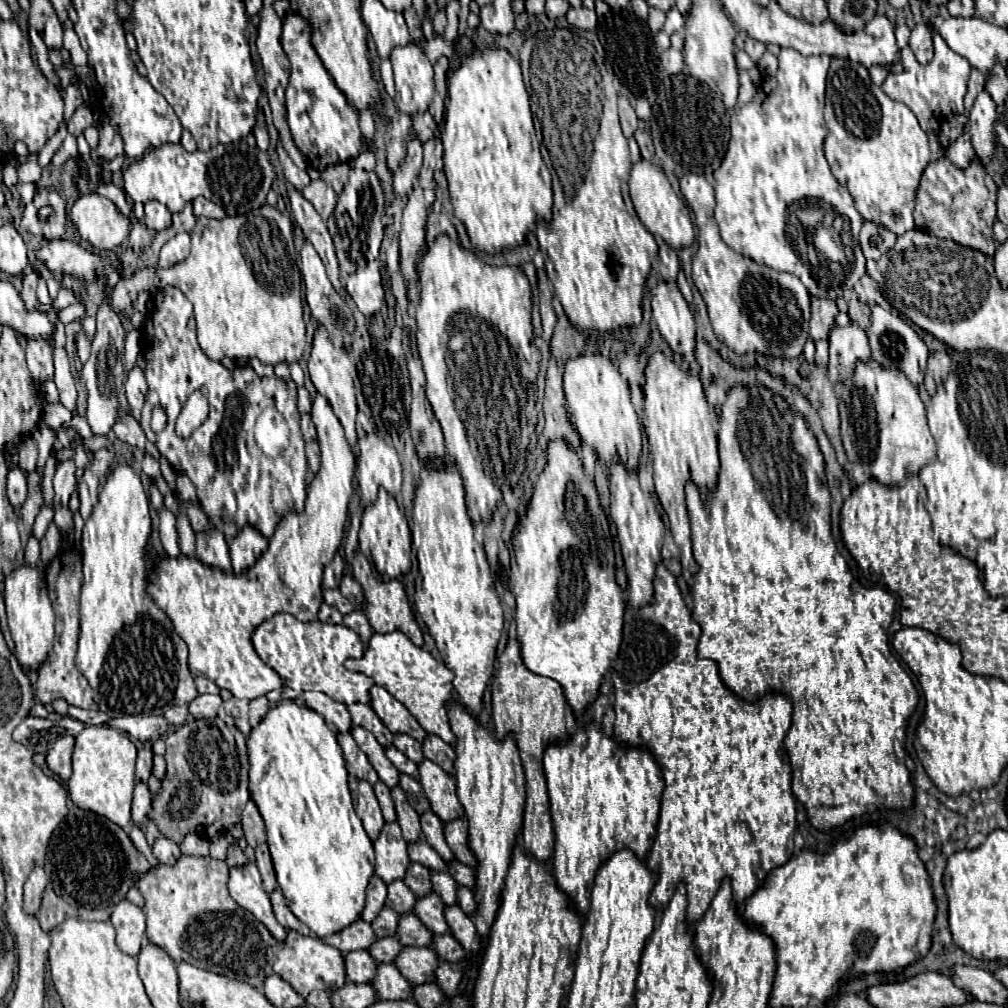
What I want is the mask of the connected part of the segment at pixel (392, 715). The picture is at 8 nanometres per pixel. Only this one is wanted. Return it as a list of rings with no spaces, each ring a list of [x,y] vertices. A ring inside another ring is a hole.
[[[373,685],[369,695],[371,695],[373,711],[387,725],[387,729],[391,733],[407,733],[417,741],[425,739],[425,731],[421,729],[417,719],[405,709],[403,703],[399,703],[395,697],[391,697],[383,687]]]

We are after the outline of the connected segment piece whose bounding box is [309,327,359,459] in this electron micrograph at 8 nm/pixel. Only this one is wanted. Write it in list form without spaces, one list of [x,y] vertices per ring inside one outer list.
[[[319,327],[315,331],[315,339],[313,339],[313,351],[311,351],[311,359],[309,359],[309,375],[311,381],[315,385],[315,389],[319,391],[319,395],[323,395],[329,405],[333,407],[337,419],[341,421],[343,429],[345,429],[345,437],[349,441],[351,453],[355,455],[355,459],[359,457],[359,447],[357,447],[357,433],[355,433],[355,415],[357,415],[357,403],[355,403],[355,387],[353,387],[353,379],[349,373],[349,357],[345,351],[339,351],[331,339],[327,339],[327,333],[323,331],[323,327]]]

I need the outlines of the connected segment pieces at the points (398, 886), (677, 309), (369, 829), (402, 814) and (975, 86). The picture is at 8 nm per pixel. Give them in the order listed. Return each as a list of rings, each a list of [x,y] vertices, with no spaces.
[[[395,879],[387,885],[385,905],[391,907],[393,911],[397,911],[397,913],[411,911],[411,903],[415,903],[415,899],[417,899],[415,893],[401,879]]]
[[[659,281],[651,289],[651,307],[653,319],[667,345],[683,355],[685,361],[695,361],[695,319],[679,293],[679,287],[675,283]]]
[[[359,781],[357,787],[357,815],[363,821],[365,833],[371,841],[375,841],[375,835],[379,835],[379,827],[383,827],[383,815],[379,811],[379,803],[375,799],[373,787],[367,781]]]
[[[397,785],[391,789],[391,797],[393,797],[393,803],[395,803],[395,811],[397,811],[397,823],[403,831],[403,839],[413,843],[419,839],[421,835],[421,825],[419,825],[419,815],[417,811],[407,803],[405,795],[403,795],[403,789]]]
[[[973,69],[971,71],[971,79],[969,79],[969,89],[967,89],[967,95],[965,95],[965,107],[967,107],[967,113],[975,101],[975,97],[979,95],[979,91],[983,89],[983,73]]]

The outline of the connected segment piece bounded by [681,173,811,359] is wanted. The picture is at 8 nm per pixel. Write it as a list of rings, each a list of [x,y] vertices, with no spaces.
[[[683,175],[681,193],[689,203],[699,229],[699,249],[693,257],[693,281],[707,303],[709,319],[717,339],[739,355],[761,353],[783,359],[799,357],[809,337],[809,291],[795,275],[779,273],[759,265],[725,245],[713,219],[715,192],[704,175]]]

